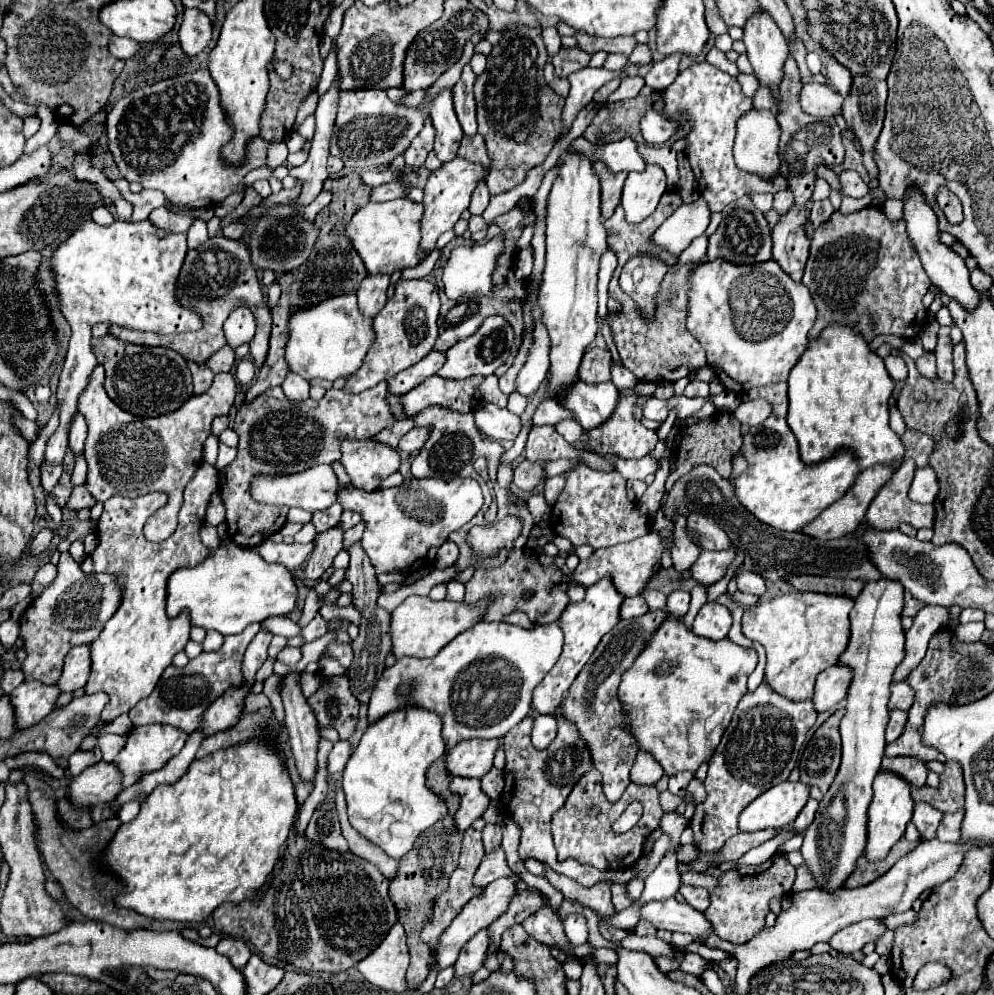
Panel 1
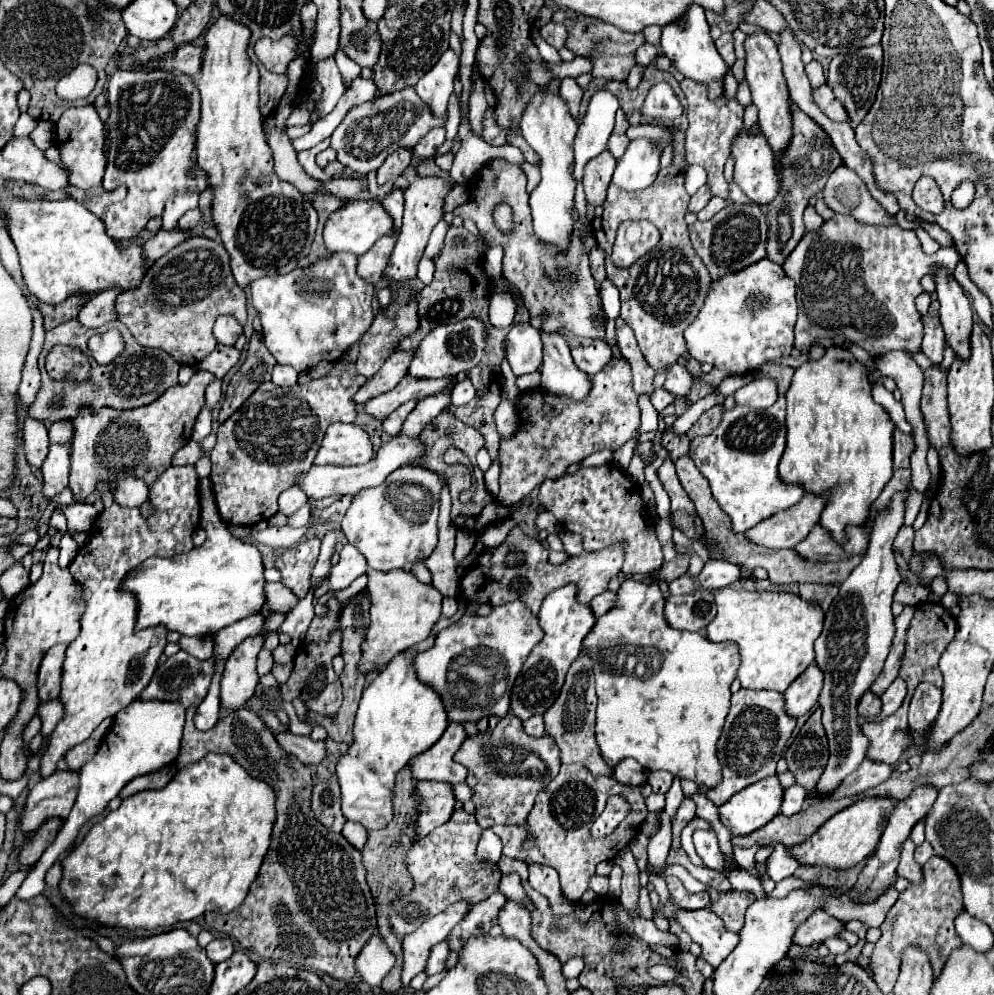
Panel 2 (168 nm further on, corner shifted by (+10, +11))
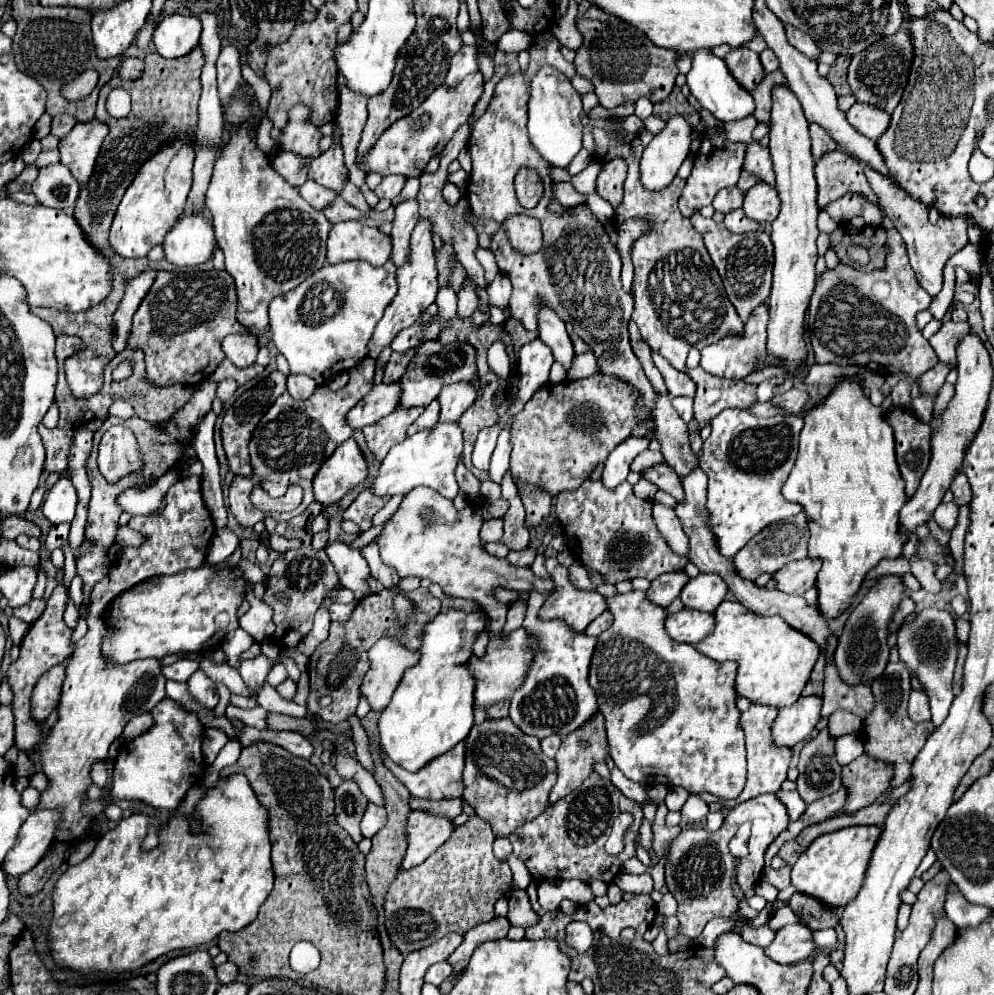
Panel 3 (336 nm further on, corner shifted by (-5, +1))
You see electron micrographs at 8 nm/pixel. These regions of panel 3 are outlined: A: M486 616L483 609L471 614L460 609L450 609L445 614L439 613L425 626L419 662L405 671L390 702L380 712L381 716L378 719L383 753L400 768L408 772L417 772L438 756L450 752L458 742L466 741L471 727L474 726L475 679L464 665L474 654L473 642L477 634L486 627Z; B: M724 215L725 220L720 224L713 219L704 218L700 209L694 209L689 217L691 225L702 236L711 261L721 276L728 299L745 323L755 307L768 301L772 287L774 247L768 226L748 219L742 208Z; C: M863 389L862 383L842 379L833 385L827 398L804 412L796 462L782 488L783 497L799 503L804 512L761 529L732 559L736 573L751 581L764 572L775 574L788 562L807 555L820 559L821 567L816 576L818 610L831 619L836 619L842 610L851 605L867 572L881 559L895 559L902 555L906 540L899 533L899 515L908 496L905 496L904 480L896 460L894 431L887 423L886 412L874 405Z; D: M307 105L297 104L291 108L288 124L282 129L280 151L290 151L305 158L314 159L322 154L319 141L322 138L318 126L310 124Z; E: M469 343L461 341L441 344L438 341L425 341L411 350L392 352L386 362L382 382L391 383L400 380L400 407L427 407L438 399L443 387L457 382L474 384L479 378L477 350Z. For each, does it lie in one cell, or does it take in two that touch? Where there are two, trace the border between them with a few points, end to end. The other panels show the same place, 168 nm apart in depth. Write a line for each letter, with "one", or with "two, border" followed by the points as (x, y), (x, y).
A: one
B: two, border (721, 223), (735, 233), (767, 228)
C: two, border (804, 510), (809, 520), (808, 554)
D: one
E: two, border (420, 345), (399, 377), (400, 379)

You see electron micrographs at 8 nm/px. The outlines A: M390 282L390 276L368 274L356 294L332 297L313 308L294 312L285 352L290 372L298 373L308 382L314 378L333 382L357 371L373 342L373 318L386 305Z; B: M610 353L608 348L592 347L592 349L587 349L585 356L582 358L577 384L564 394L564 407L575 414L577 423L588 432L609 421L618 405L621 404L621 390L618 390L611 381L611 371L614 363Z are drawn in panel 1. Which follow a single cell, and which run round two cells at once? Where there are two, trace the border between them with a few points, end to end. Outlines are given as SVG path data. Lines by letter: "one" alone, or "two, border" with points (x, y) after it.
A: two, border (355, 294), (358, 311), (368, 319), (372, 319)
B: two, border (579, 380), (592, 384), (610, 381)

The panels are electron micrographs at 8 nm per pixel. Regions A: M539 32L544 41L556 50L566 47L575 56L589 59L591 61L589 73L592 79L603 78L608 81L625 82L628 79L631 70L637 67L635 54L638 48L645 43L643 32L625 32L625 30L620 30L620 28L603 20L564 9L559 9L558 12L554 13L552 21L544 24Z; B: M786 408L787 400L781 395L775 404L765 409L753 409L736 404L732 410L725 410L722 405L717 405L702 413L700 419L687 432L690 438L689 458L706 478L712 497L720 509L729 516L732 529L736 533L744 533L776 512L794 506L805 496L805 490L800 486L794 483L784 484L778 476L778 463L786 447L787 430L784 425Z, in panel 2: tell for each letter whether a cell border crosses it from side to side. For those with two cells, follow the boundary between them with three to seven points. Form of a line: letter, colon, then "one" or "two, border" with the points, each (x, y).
A: two, border (552, 21), (562, 23), (566, 27), (568, 35), (564, 43), (565, 46)
B: two, border (724, 409), (720, 414), (719, 422), (712, 431), (706, 434), (699, 434), (690, 441)

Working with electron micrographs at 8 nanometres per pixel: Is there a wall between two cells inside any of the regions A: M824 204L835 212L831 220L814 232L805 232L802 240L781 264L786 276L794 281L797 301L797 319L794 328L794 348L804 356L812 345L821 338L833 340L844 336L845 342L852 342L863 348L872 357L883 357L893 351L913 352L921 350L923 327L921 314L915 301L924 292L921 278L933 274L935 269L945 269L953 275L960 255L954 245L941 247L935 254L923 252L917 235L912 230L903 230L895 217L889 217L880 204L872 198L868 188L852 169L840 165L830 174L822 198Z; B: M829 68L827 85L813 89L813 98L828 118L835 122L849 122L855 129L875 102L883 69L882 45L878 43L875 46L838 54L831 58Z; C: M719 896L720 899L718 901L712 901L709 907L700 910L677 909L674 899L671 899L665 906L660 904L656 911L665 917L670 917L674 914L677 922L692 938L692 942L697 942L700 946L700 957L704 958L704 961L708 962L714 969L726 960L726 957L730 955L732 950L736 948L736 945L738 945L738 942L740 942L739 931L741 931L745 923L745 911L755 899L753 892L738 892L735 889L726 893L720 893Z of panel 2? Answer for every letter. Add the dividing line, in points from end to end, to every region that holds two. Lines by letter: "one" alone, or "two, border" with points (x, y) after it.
A: two, border (836, 214), (852, 215), (858, 220), (869, 224), (896, 225)
B: two, border (827, 84), (834, 96), (845, 108), (849, 121)
C: two, border (709, 907), (728, 929), (738, 932)

